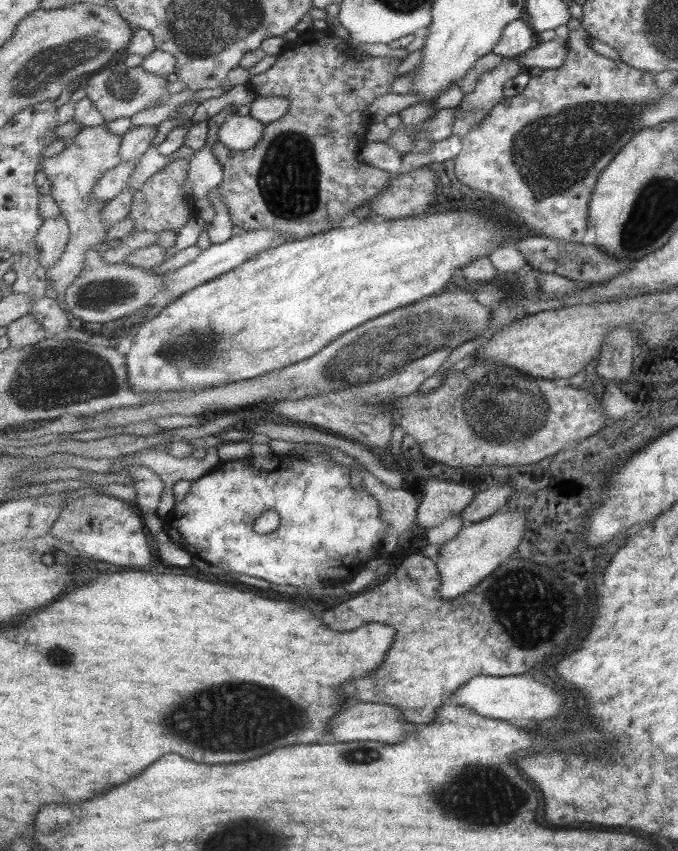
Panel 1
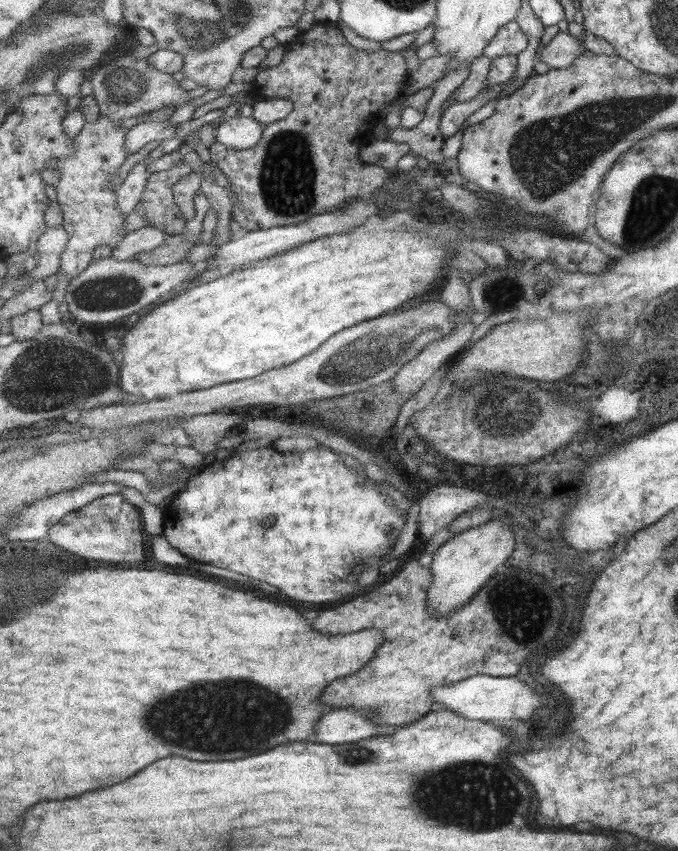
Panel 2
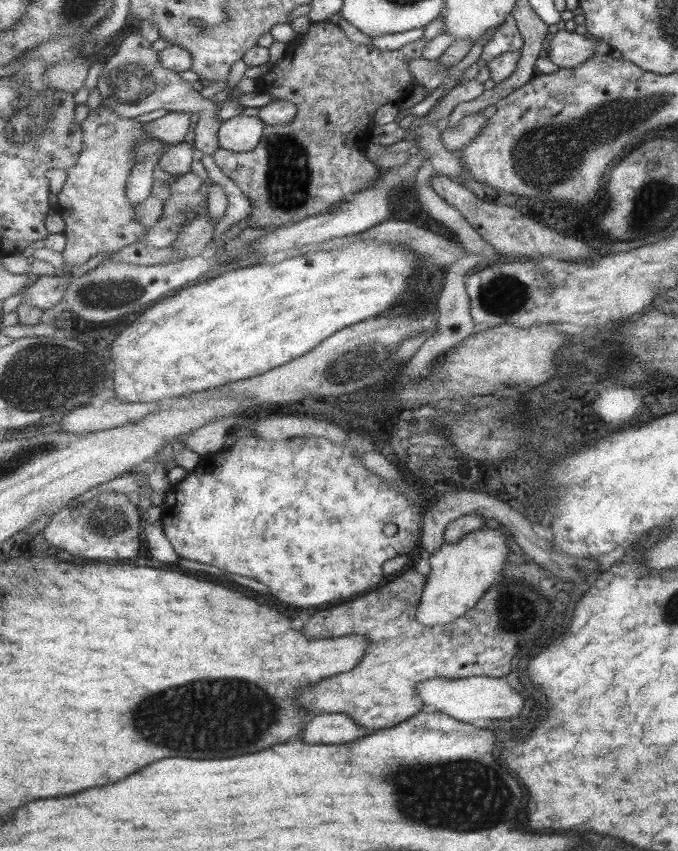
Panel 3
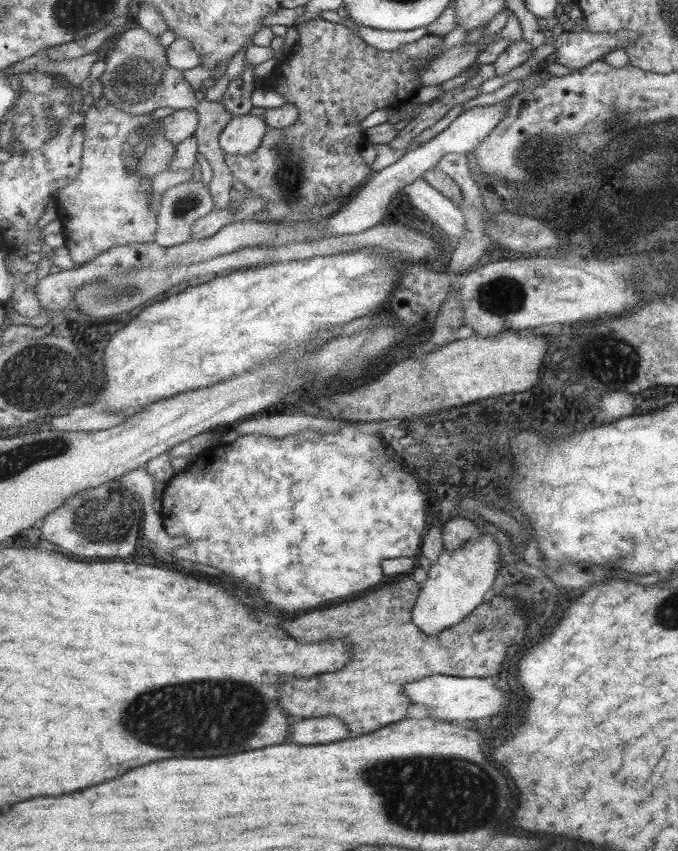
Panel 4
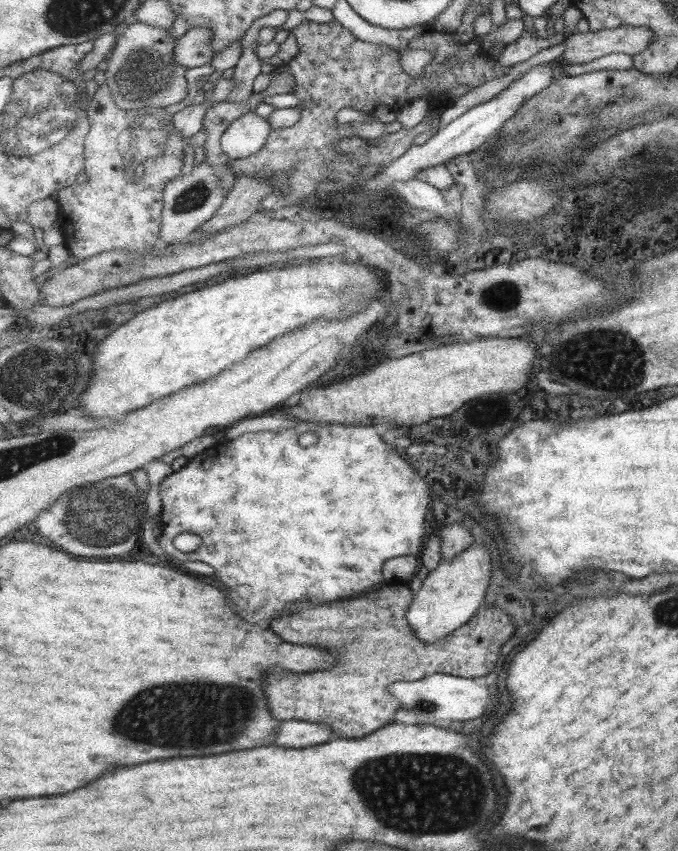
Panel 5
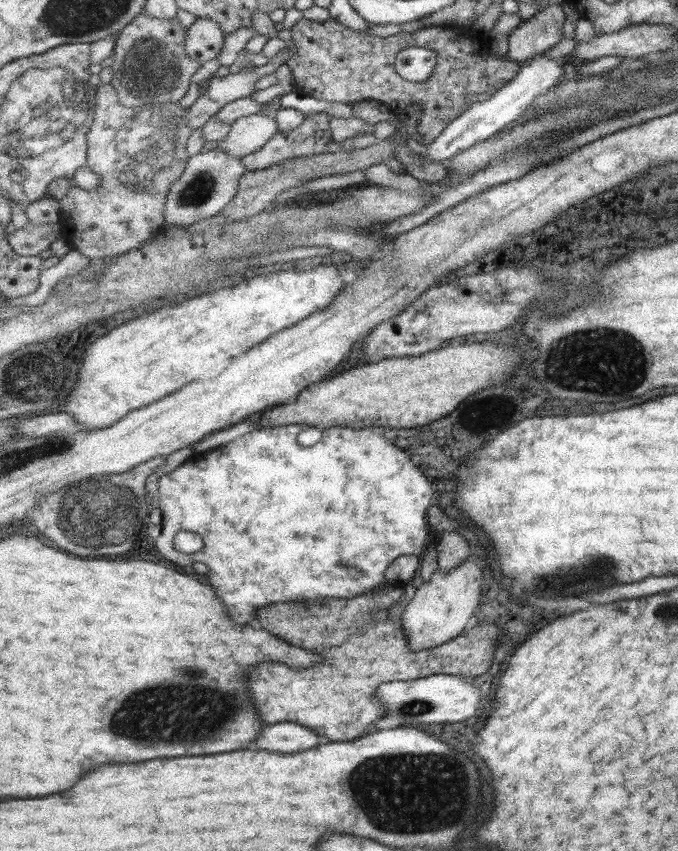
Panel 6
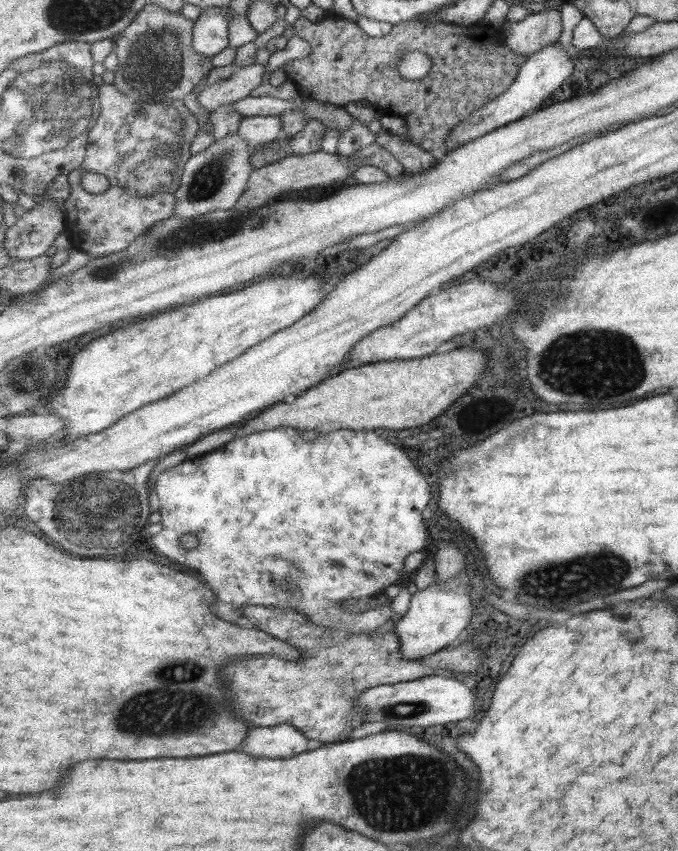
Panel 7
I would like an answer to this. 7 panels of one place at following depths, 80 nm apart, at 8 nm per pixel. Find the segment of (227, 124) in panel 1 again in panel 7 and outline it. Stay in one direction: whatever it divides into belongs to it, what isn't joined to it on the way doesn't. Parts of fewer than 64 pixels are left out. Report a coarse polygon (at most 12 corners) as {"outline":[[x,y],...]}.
{"outline":[[281,116],[245,117],[239,133],[251,146],[283,135]]}

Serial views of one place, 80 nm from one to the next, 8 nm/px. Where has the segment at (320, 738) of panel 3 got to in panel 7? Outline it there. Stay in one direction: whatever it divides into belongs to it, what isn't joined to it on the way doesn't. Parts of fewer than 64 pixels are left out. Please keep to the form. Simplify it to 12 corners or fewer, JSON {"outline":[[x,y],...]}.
{"outline":[[291,724],[251,728],[242,752],[293,758],[309,738]]}

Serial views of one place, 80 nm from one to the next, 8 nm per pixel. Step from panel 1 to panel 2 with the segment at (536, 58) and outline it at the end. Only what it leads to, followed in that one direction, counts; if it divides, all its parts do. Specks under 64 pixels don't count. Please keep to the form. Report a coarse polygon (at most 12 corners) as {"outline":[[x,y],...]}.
{"outline":[[559,31],[537,61],[567,68],[583,53],[575,37]]}

